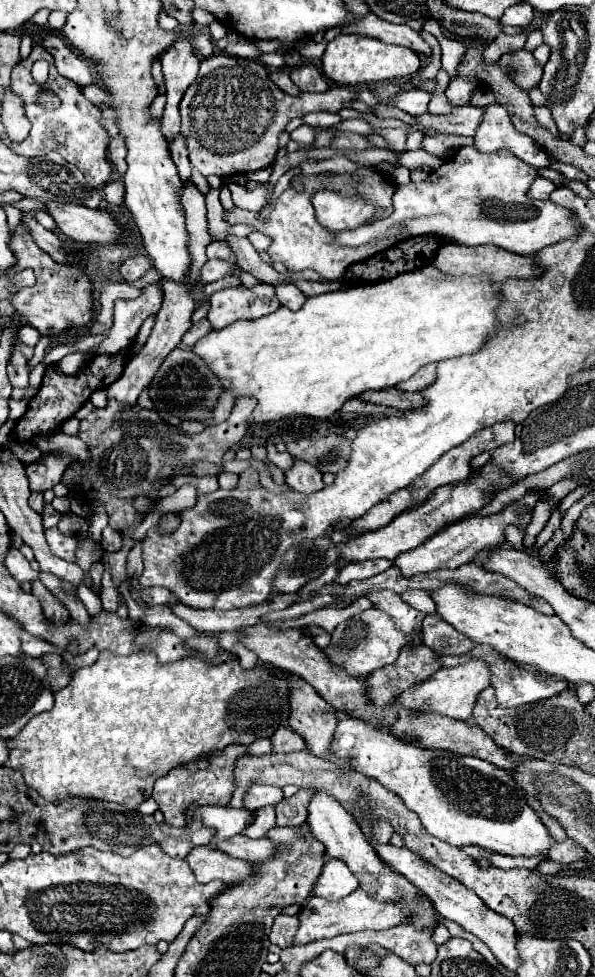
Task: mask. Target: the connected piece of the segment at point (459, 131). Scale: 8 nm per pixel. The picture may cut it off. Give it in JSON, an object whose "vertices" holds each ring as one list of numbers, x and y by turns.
{"vertices":[[460,106,450,114,432,114,426,112,416,118,416,124,410,124,410,130,434,130,436,134,456,134,456,136,474,136,482,118,482,108,478,106]]}

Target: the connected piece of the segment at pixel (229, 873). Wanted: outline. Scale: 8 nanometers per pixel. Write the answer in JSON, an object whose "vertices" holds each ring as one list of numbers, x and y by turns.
{"vertices":[[196,846,184,860,190,864,196,880,202,884,212,882,212,880,234,884,234,882,248,878,254,868,254,864,228,858,228,854,220,854,212,846]]}

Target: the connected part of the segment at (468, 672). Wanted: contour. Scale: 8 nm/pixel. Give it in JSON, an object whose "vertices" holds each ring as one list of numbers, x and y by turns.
{"vertices":[[470,660,470,662,466,662,462,666,456,666,456,668,441,668,436,674,432,674,428,680,424,680,424,682,412,686,412,690,406,690,404,694,400,694,400,698,396,700,396,706,392,706,384,714,384,720,380,722,380,728,388,730,388,726,392,726,396,722,396,716,398,716,400,710,432,712,432,714,448,716,452,720,470,720,472,718,472,708,476,704,476,696,486,686,490,686,490,670,488,670,486,662]]}

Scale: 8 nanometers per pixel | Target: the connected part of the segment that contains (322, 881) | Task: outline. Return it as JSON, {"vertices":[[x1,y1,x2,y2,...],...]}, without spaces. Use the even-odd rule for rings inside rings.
{"vertices":[[328,860,316,880,312,894,326,900,340,900,358,888,356,876,340,860]]}

